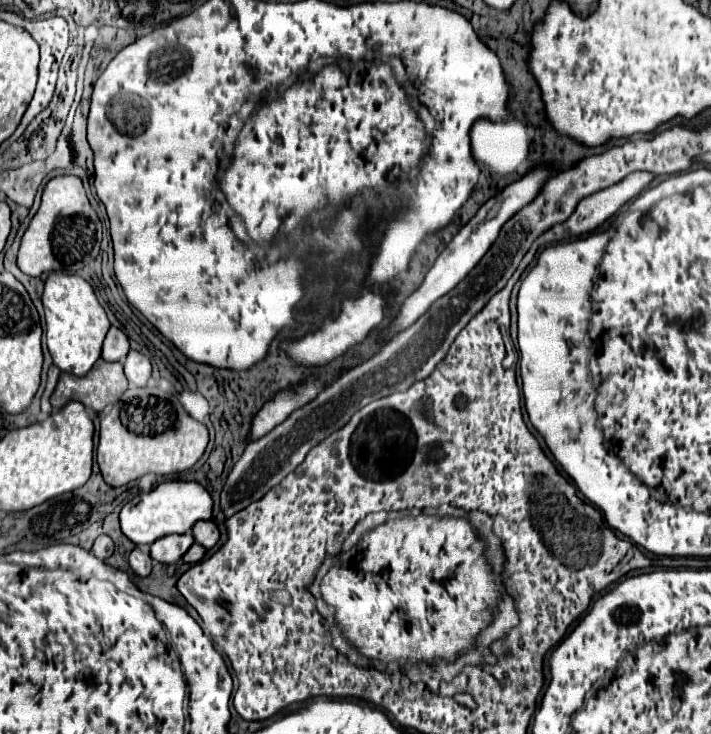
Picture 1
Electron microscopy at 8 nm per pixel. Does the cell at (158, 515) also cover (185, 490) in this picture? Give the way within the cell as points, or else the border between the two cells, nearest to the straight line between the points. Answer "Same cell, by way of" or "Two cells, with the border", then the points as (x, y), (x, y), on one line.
Same cell, by way of (171, 502)

